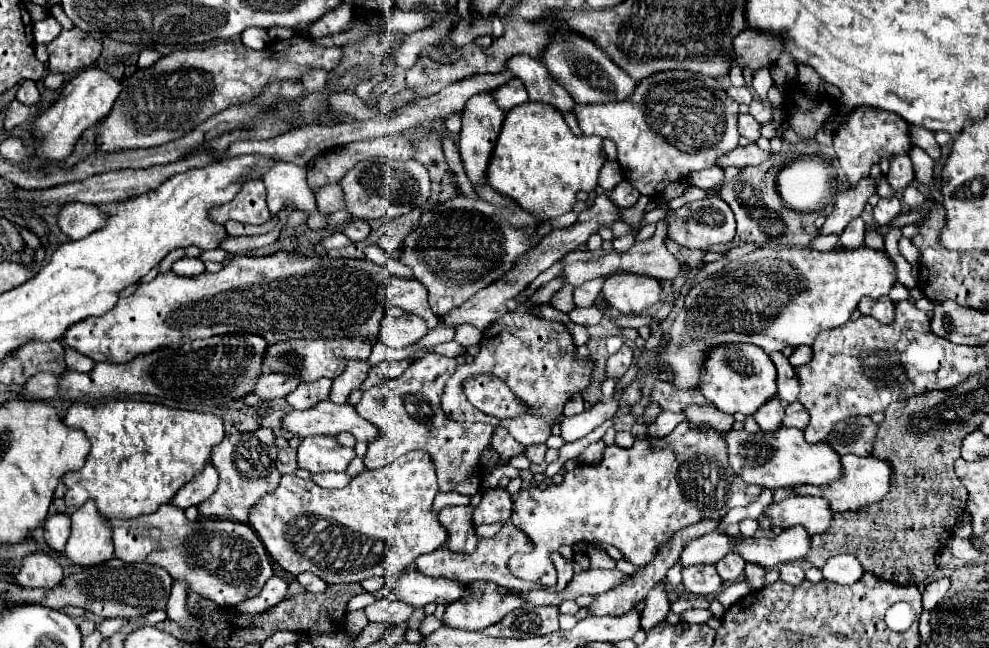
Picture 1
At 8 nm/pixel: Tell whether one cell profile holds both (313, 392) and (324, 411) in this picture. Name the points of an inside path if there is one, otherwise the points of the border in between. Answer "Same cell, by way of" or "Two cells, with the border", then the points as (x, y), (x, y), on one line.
Two cells, with the border (289, 409), (308, 410), (309, 408), (313, 408), (313, 406), (316, 406), (319, 402), (328, 399)

